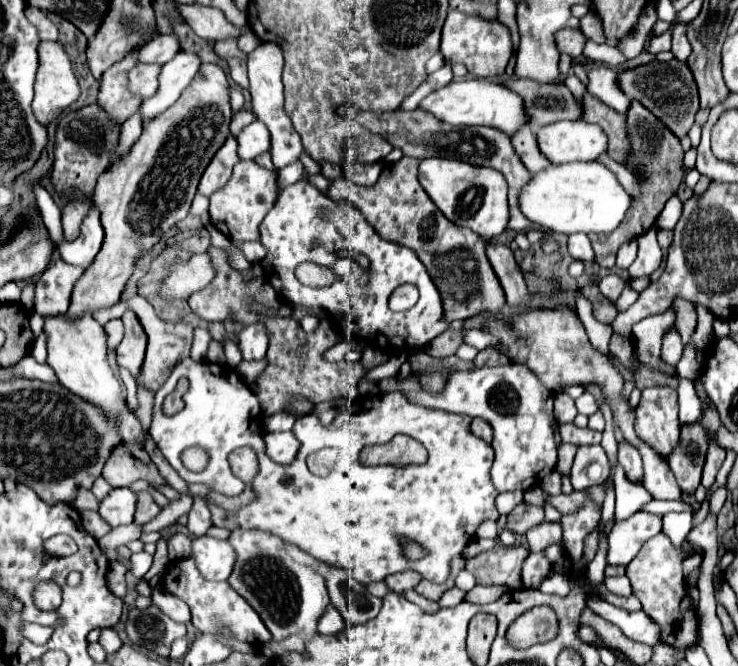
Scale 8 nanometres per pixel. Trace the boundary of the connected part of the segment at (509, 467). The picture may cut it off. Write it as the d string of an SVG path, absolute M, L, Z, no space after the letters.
M523 363L449 373L449 383L439 395L431 395L429 391L425 391L417 375L409 375L403 381L397 381L395 377L383 379L379 381L379 389L381 393L403 391L411 403L485 419L493 427L491 447L495 449L495 461L491 469L491 481L499 493L539 485L541 479L555 469L557 447L551 427L553 395Z

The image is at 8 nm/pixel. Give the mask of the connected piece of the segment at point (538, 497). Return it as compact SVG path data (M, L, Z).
M531 487L525 491L525 501L529 505L543 506L545 497L546 495L541 487Z

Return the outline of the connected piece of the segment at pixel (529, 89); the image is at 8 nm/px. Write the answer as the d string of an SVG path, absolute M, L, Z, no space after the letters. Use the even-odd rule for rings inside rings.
M507 79L501 83L523 99L525 113L533 127L543 127L561 119L579 119L583 107L577 105L565 85L535 85L535 81Z

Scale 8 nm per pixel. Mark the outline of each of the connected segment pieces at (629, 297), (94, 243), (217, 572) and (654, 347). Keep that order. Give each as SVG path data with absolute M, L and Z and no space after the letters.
M627 283L625 285L625 289L623 289L623 293L621 293L621 297L619 297L619 301L615 303L615 307L617 307L617 311L623 311L623 309L629 309L635 301L637 301L637 297L639 297L639 293Z
M93 205L93 209L87 213L87 217L81 223L81 233L71 243L61 243L59 253L61 257L71 265L87 267L95 259L95 255L101 249L103 243L103 227L99 219L99 207Z
M207 535L193 539L191 557L195 559L199 573L213 581L227 581L235 563L235 551L229 541L213 539Z
M667 309L665 313L645 317L633 327L633 333L631 333L631 337L635 339L635 353L639 361L667 377L677 377L677 369L673 365L667 365L661 359L663 333L667 331L667 325L673 325L673 323L675 323L675 313Z

